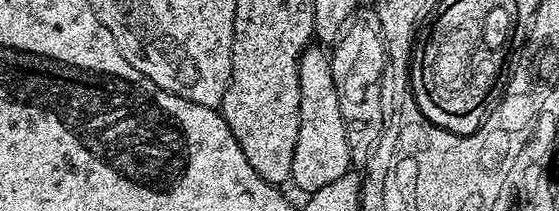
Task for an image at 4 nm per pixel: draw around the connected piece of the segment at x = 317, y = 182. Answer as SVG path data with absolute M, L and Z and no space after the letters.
M310 44L301 53L299 68L299 140L295 140L295 160L291 164L292 185L304 192L327 188L351 169L347 132L339 112L339 92L331 80L331 64L326 47Z

